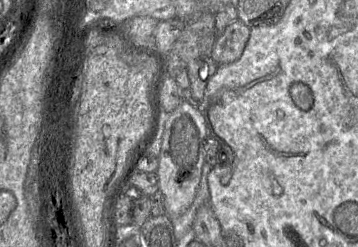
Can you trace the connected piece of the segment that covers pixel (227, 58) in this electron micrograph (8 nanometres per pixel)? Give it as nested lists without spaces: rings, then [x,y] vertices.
[[[240,20],[234,21],[221,35],[218,35],[211,58],[218,65],[227,65],[237,61],[241,57],[249,37],[250,28]]]

